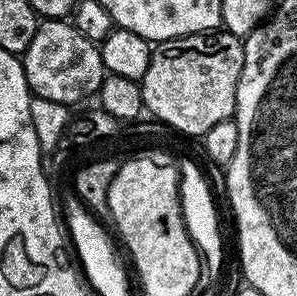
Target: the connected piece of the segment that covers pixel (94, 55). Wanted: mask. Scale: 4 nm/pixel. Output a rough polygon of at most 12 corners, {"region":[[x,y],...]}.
{"region":[[43,19],[21,53],[31,93],[75,106],[107,75],[69,19]]}

